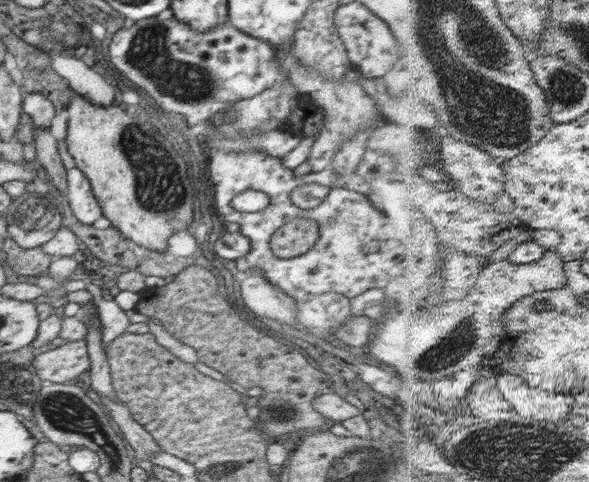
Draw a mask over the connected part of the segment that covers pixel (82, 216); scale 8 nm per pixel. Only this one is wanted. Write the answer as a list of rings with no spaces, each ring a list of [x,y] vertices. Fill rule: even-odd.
[[[76,167],[67,170],[67,185],[65,197],[70,203],[74,217],[81,224],[91,225],[103,216],[100,204],[91,189],[91,183],[83,171]]]

